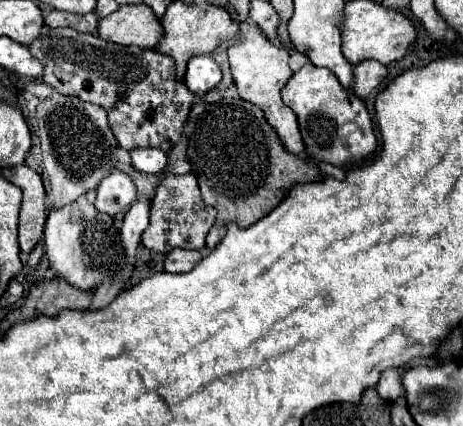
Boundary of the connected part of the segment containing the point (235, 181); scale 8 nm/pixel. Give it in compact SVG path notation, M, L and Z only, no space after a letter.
M243 99L207 105L189 139L187 159L199 181L203 203L217 209L217 219L207 235L209 249L215 249L225 237L227 223L249 227L271 213L295 183L321 179L317 167L305 163L301 157L285 153L279 137L267 125L263 111Z

